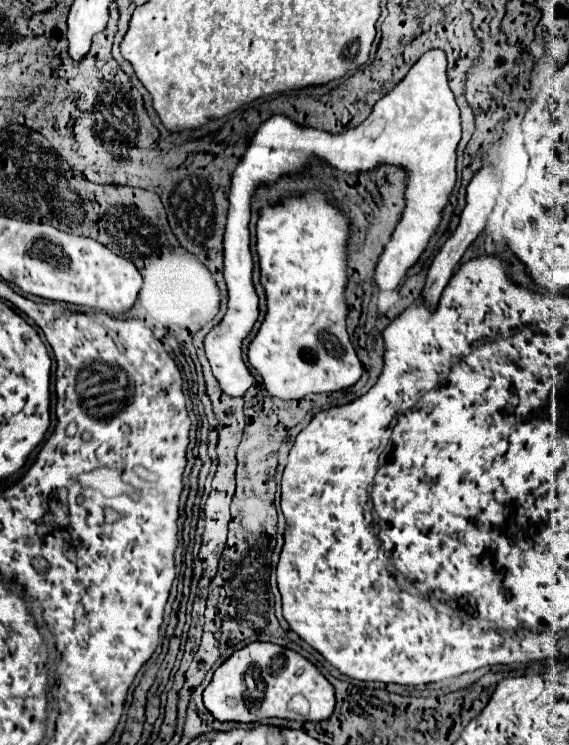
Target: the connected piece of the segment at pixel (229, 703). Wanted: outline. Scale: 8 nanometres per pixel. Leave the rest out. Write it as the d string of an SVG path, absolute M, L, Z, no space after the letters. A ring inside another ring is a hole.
M251 642L235 650L215 670L211 684L203 690L203 702L217 720L261 722L271 716L289 718L287 704L293 694L303 694L309 700L309 720L325 720L335 708L335 688L307 658L279 644Z

